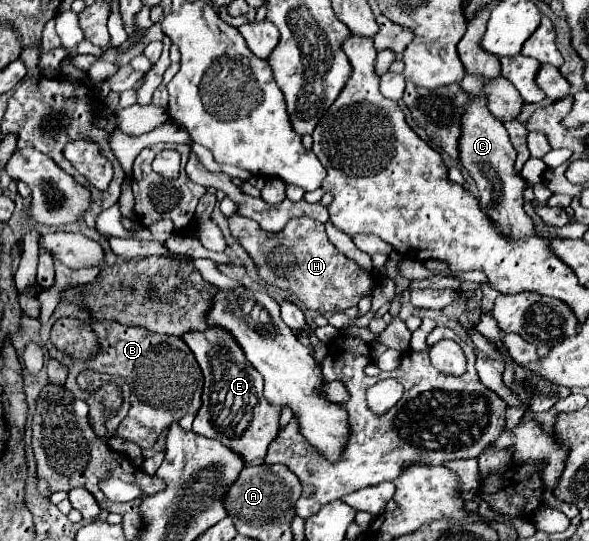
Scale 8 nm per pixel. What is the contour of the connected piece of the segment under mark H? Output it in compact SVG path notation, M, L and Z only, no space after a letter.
M243 215L227 217L231 235L243 245L243 249L251 255L257 265L259 277L291 297L297 297L305 303L307 309L315 309L321 313L335 313L347 307L355 307L359 299L375 287L373 275L365 275L365 271L339 253L327 239L325 227L319 221L309 217L291 219L285 231L267 233L253 219Z

